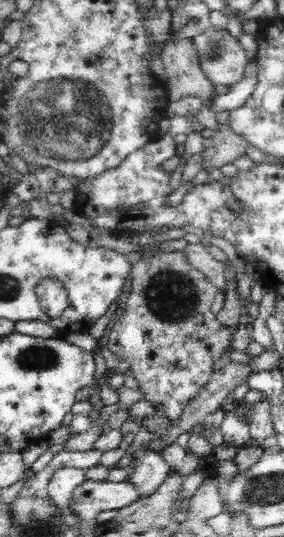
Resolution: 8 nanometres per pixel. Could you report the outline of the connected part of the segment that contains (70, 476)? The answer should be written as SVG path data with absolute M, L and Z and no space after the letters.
M75 466L53 471L48 482L48 494L55 506L59 507L63 513L71 512L73 493L83 481L86 481L84 471L83 468Z

